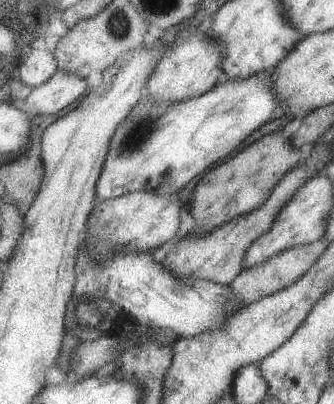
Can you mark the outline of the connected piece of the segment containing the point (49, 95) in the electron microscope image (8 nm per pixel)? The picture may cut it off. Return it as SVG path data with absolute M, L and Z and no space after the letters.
M60 69L49 82L34 87L24 101L36 108L36 115L51 115L82 98L86 90L89 90L86 78Z

